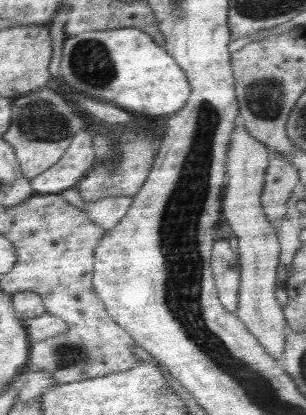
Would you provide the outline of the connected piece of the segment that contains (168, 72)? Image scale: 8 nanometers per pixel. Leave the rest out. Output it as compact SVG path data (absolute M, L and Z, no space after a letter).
M136 27L68 36L63 43L60 72L61 84L71 91L159 119L180 111L190 97L190 83L176 60Z

